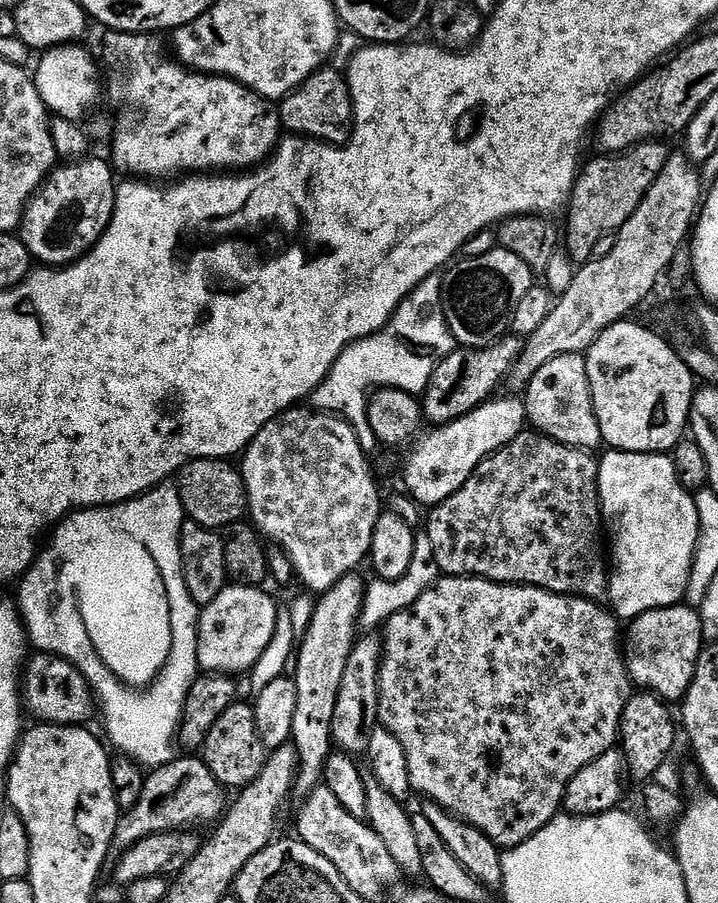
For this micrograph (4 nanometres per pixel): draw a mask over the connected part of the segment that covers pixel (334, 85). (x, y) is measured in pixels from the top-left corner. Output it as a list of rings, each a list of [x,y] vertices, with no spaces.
[[[335,67],[321,68],[309,80],[304,81],[295,92],[279,101],[278,107],[280,123],[285,133],[311,138],[333,146],[349,143],[354,127],[352,94],[348,90],[347,79]]]

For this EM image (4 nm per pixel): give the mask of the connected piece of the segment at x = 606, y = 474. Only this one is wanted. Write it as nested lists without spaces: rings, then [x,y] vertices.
[[[615,450],[605,453],[598,463],[600,515],[607,539],[612,539],[606,600],[621,621],[631,622],[650,610],[683,601],[700,523],[696,497],[678,482],[671,455]]]

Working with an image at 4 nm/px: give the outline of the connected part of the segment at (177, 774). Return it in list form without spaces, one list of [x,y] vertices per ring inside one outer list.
[[[175,758],[168,764],[159,768],[153,768],[147,773],[144,785],[142,786],[142,796],[138,798],[138,802],[134,802],[134,806],[127,809],[121,815],[120,821],[116,824],[116,833],[112,839],[113,849],[123,850],[134,846],[142,838],[153,836],[159,832],[174,832],[177,830],[187,829],[187,824],[208,824],[212,826],[219,821],[220,817],[226,811],[226,800],[224,804],[225,789],[214,778],[214,774],[205,766],[203,759],[200,758],[184,758],[181,760]]]

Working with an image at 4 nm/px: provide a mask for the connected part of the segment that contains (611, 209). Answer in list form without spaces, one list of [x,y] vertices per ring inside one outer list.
[[[646,140],[642,144],[632,145],[626,154],[608,154],[600,158],[604,160],[592,160],[585,168],[583,165],[579,169],[576,185],[566,205],[568,225],[564,232],[562,228],[562,244],[568,247],[570,259],[579,262],[591,260],[598,238],[619,232],[630,214],[638,210],[640,199],[658,178],[669,158],[670,149],[664,144],[667,143]]]

